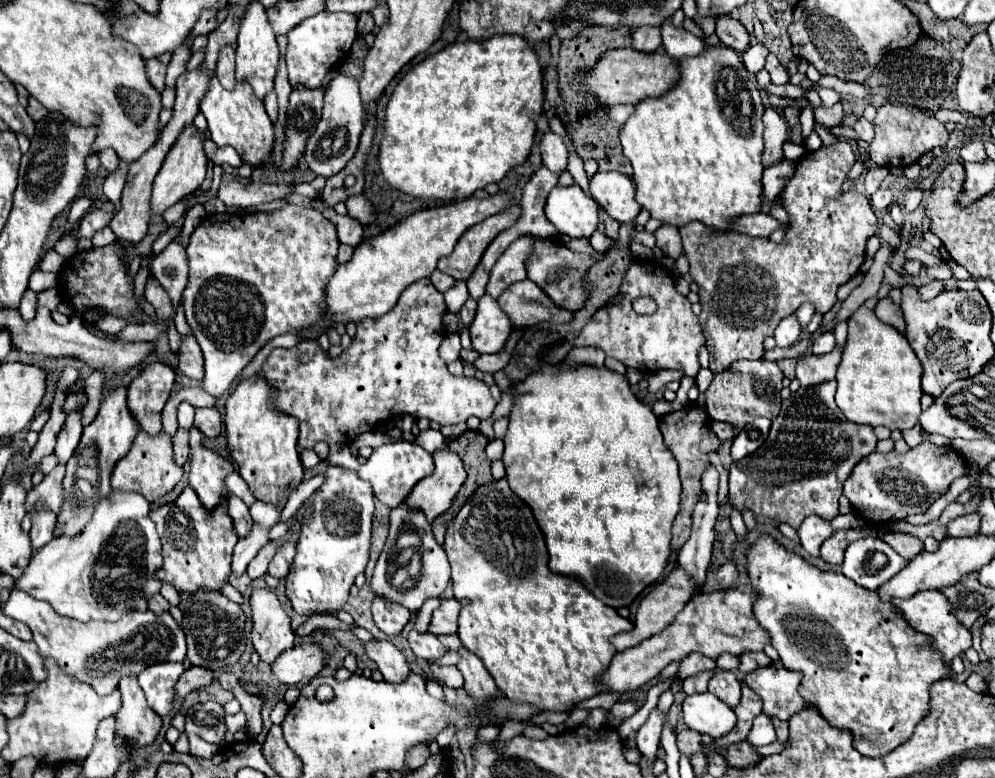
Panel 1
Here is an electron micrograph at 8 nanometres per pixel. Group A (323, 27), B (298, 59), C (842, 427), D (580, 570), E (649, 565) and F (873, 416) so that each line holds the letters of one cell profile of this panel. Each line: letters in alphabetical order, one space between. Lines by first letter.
A B
C
D E
F

